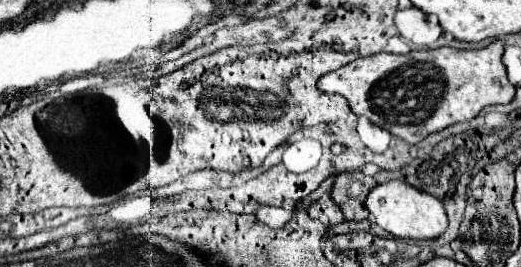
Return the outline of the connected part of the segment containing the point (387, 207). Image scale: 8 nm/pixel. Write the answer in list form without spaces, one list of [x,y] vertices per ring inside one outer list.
[[[391,179],[373,187],[367,195],[367,209],[385,231],[401,239],[433,239],[447,229],[447,213],[443,203],[435,195],[419,191],[407,181]]]

